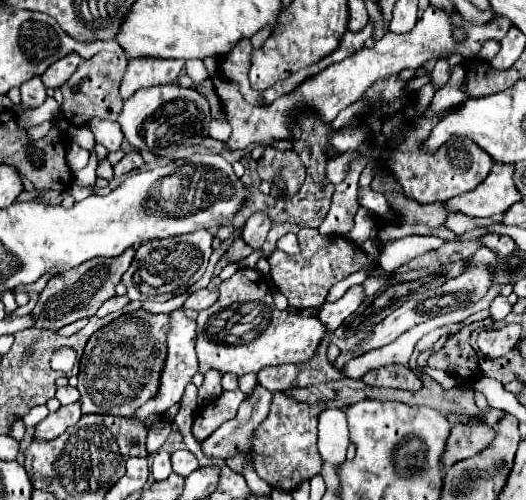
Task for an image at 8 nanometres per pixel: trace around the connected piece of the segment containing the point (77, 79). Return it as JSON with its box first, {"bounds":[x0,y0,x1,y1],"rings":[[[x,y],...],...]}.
{"bounds":[61,52,129,126],"rings":[[[99,52],[93,58],[79,64],[75,74],[61,86],[63,116],[75,126],[85,126],[89,122],[89,118],[117,120],[123,110],[123,98],[119,94],[119,86],[121,86],[121,78],[127,70],[127,64],[129,64],[129,60],[125,54],[119,56],[113,52]]]}

